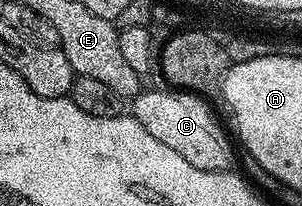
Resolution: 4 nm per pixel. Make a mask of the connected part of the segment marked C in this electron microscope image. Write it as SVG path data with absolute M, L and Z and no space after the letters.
M142 90L132 100L132 103L134 102L133 111L131 110L132 118L137 119L139 125L143 125L143 129L147 129L151 137L155 137L155 141L163 141L163 145L175 149L175 153L179 153L183 161L191 161L195 169L230 170L234 166L232 164L234 140L231 135L229 140L228 133L221 128L220 121L213 116L213 111L209 108L212 106L206 100L190 95L187 91L168 90Z

